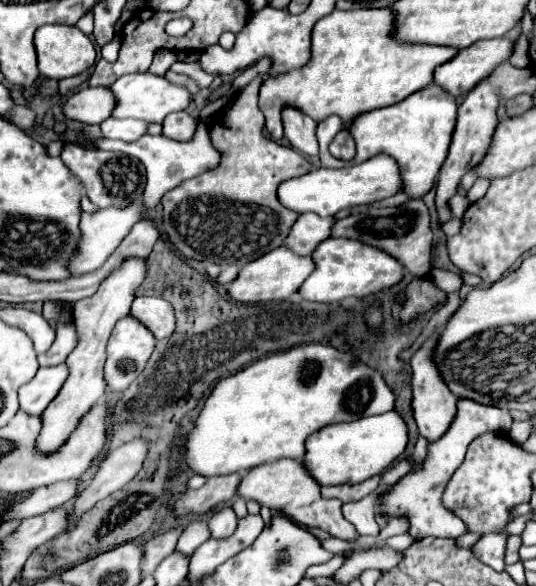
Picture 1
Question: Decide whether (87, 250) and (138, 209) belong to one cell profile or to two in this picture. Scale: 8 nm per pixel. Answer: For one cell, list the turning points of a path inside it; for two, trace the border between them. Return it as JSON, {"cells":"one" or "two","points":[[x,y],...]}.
{"cells":"one","points":[[112,229]]}

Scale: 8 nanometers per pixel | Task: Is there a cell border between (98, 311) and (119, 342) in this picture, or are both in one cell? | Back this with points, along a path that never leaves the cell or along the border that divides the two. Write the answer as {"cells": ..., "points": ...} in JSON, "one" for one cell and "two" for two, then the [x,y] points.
{"cells":"two","points":[[108,393],[104,369],[107,361],[107,344],[118,319],[130,314]]}

